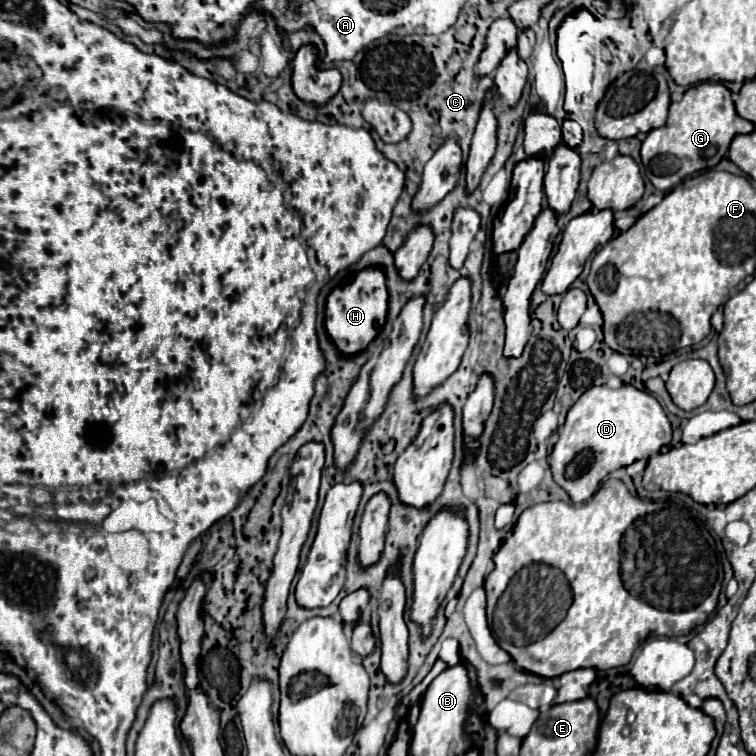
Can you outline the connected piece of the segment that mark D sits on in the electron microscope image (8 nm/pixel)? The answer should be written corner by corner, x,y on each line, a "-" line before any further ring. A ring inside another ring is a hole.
622,384
616,390
608,386
592,386
568,410
552,450
550,468
556,484
568,492
572,502
580,504
598,490
600,482
612,470
628,466
640,458
650,458
650,454
670,444
670,440
670,422
652,394
638,390
632,384

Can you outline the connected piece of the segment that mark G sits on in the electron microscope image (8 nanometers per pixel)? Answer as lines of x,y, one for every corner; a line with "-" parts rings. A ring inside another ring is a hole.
720,82
696,84
696,86
692,86
684,92
684,98
680,102
670,104
670,114
668,114
668,120
666,120
666,128
650,130
646,140
642,142
644,174
648,176
648,180
658,190
670,190
680,180
684,180
686,176
692,176
696,172
714,168
728,154
728,146
730,146
732,138
738,136
738,134
750,134
752,130
754,130
754,124
736,114
734,102
732,102
732,92
724,84
720,84

